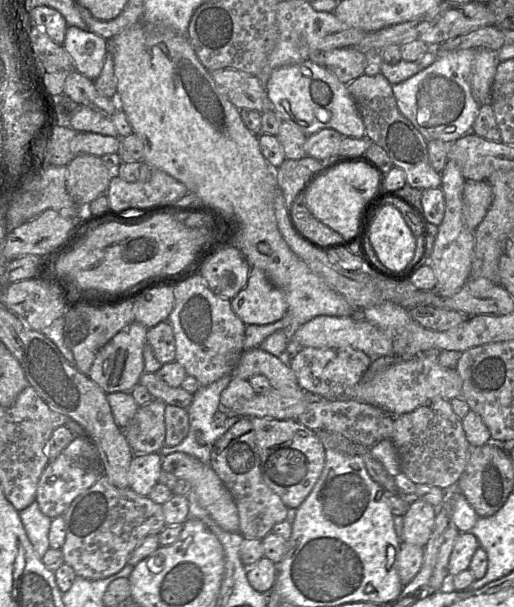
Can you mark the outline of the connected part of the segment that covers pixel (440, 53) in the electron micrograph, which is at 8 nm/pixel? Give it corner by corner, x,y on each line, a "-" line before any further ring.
430,47
430,49
435,50
435,62
407,80
392,85
392,91
400,112
414,125
427,142
441,140
449,144
467,133
471,133
481,106
474,99
470,87
470,73
474,64
476,49
446,50
441,49
441,47

